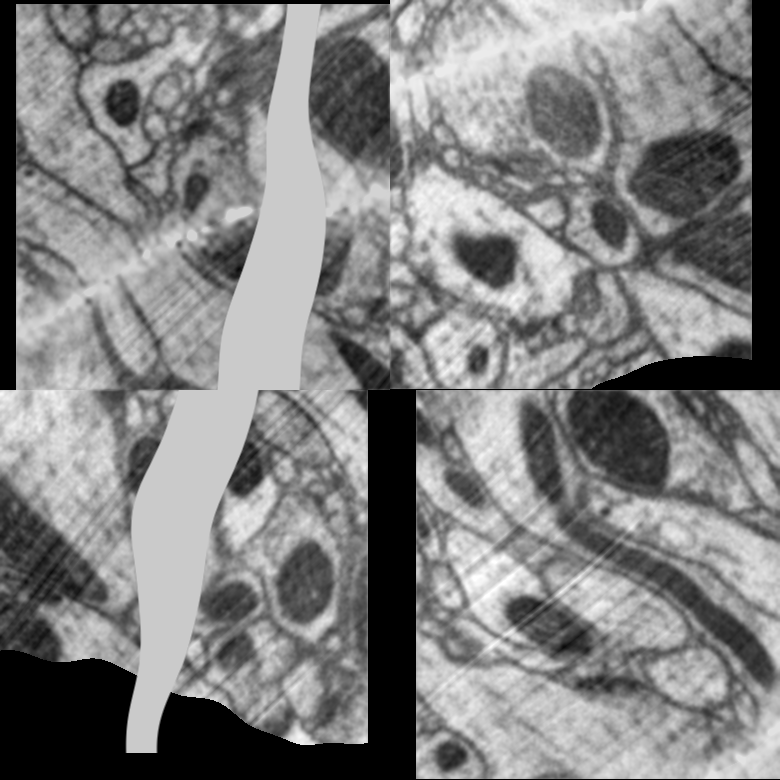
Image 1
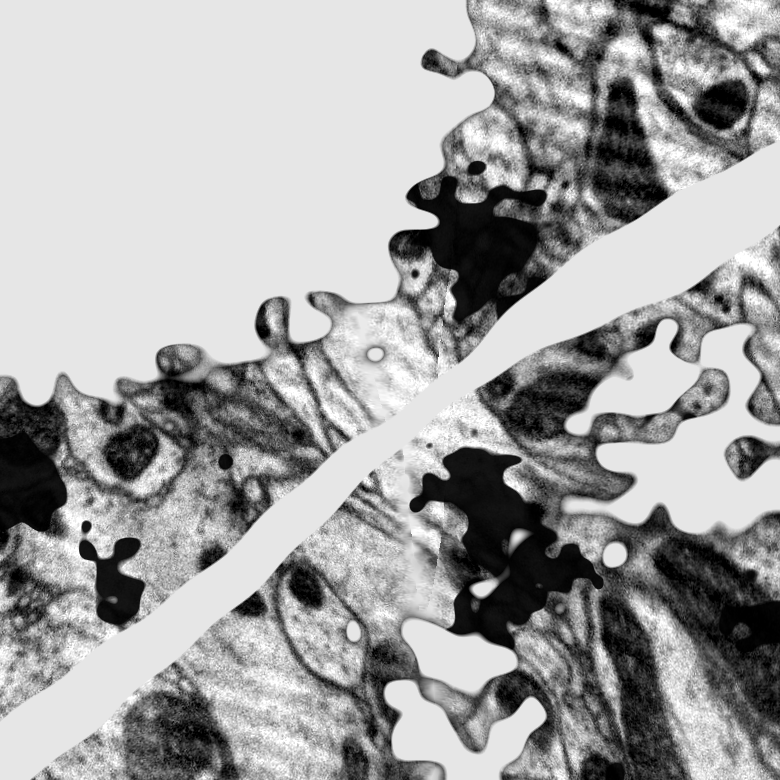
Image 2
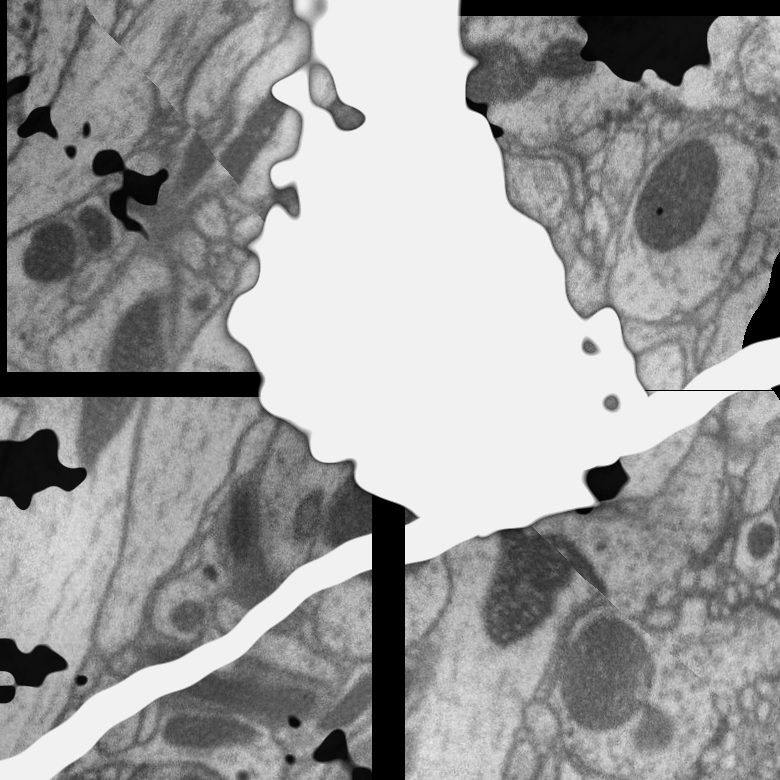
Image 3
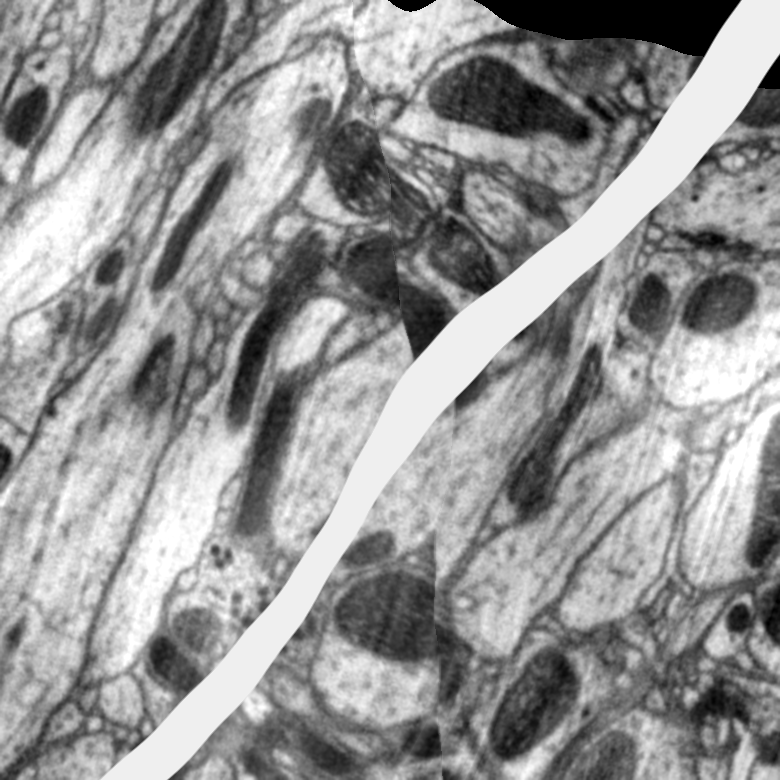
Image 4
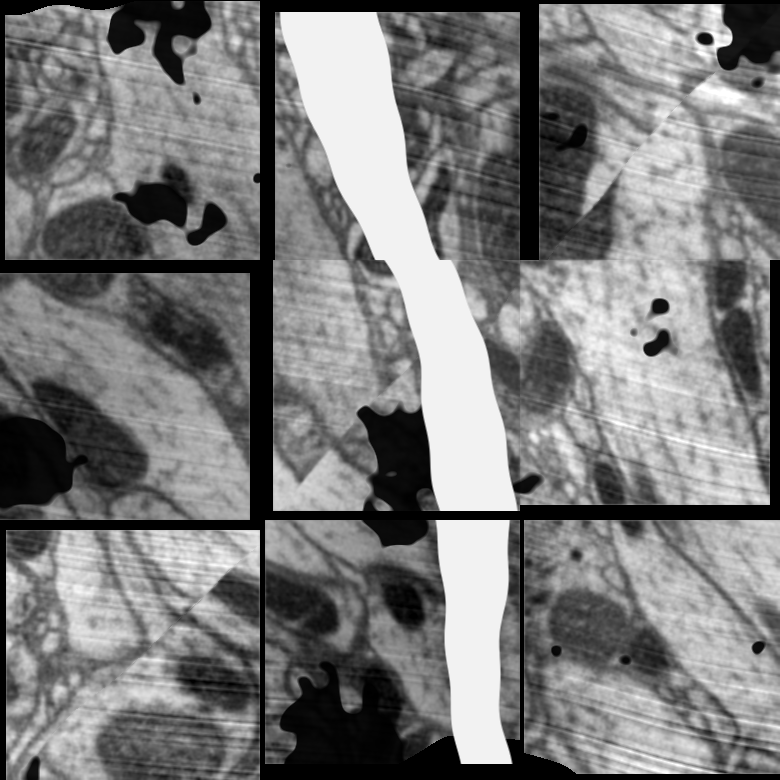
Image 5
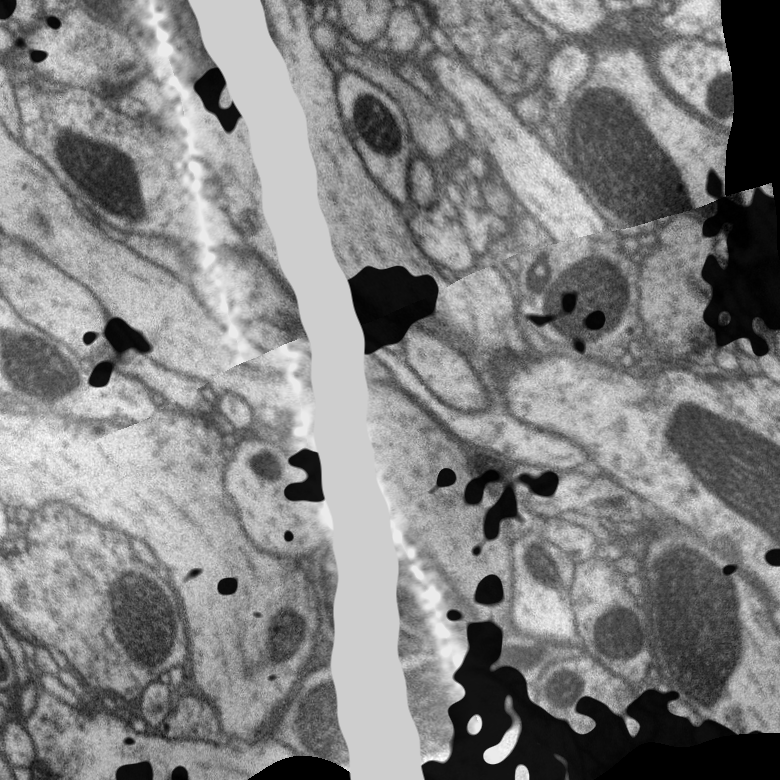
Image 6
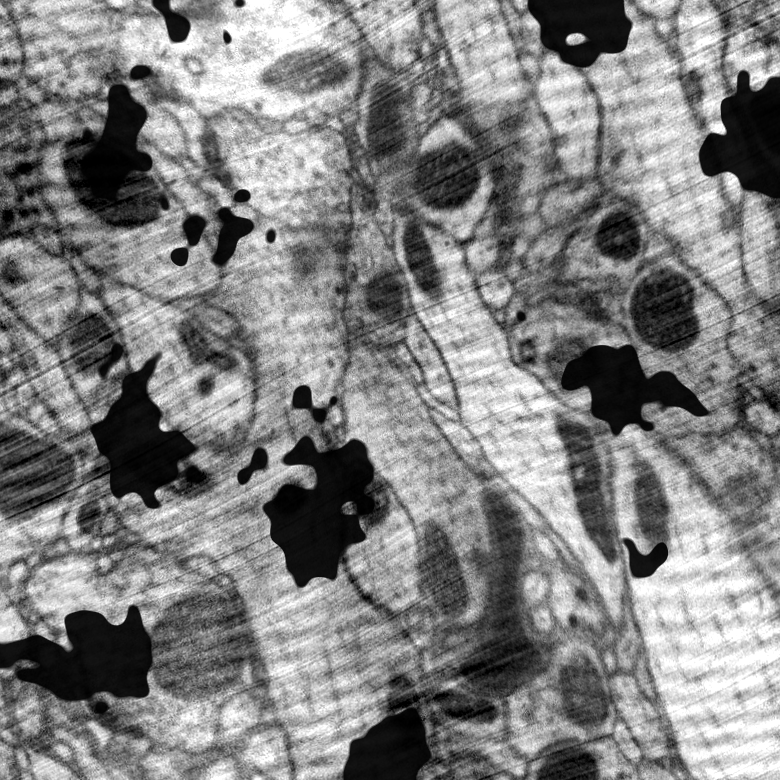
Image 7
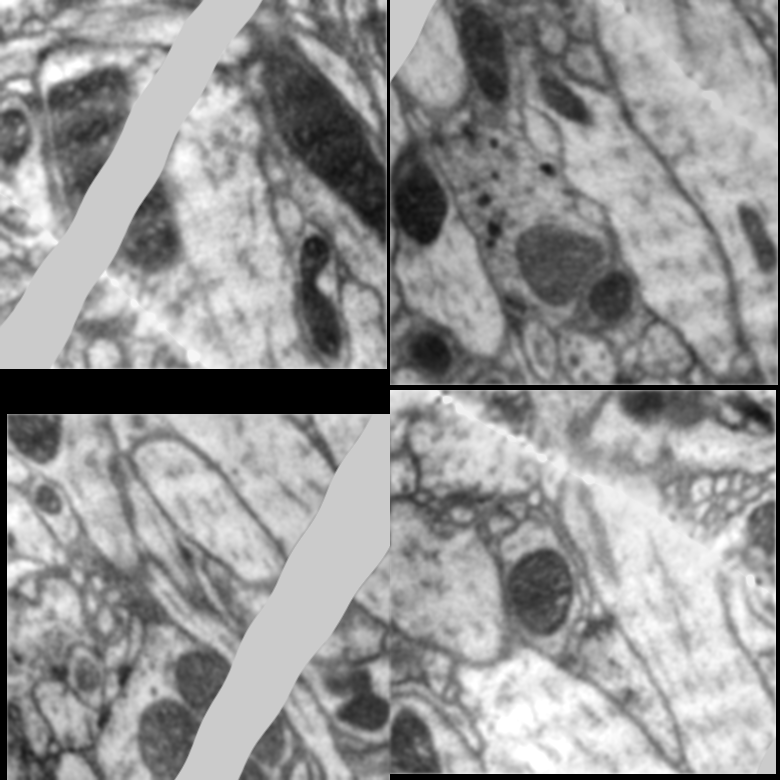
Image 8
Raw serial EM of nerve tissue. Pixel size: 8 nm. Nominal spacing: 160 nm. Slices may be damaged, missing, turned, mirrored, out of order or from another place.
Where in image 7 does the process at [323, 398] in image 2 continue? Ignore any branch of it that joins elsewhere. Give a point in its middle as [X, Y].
[437, 380]

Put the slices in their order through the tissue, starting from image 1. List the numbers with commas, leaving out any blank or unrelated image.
1, 6, 2, 7, 3, 4, 8, 5

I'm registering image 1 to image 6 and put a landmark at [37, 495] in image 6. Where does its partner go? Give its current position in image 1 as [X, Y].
[457, 5]

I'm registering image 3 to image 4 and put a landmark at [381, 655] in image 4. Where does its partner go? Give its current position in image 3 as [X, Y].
[355, 605]

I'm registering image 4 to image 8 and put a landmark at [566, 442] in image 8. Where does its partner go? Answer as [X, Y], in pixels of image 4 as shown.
[589, 151]

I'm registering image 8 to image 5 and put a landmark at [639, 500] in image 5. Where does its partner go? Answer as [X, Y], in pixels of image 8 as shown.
[656, 157]

